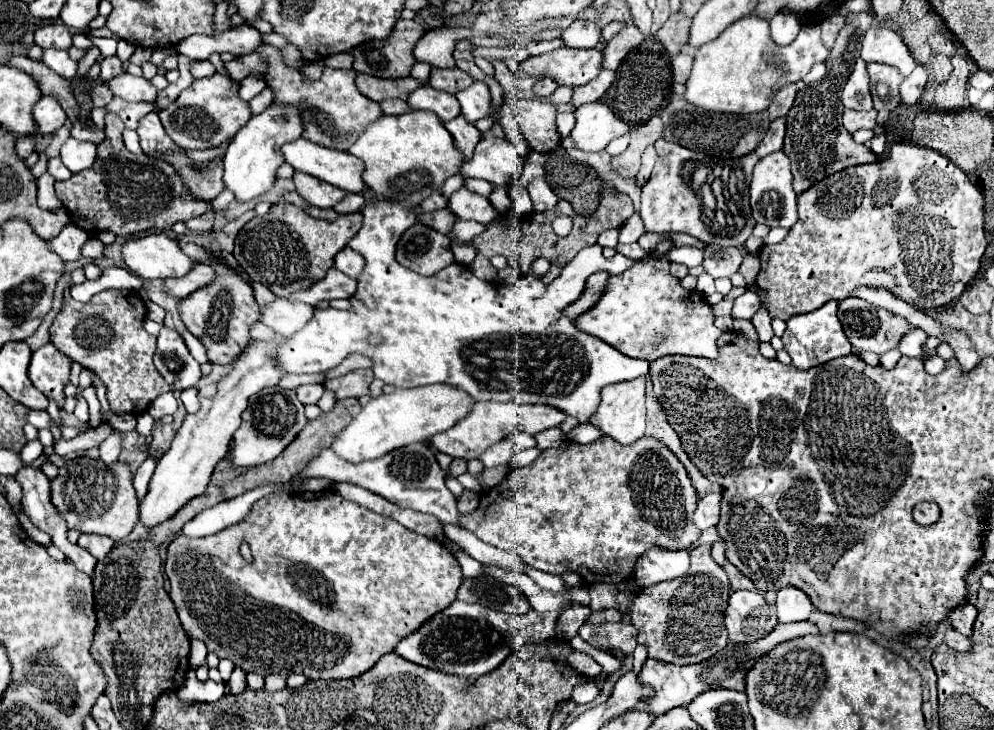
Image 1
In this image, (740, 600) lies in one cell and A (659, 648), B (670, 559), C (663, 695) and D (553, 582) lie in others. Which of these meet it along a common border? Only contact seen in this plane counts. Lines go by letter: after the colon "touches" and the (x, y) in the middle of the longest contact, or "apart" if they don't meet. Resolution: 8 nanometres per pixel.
A: touches (723, 616)
B: apart
C: touches (752, 641)
D: apart

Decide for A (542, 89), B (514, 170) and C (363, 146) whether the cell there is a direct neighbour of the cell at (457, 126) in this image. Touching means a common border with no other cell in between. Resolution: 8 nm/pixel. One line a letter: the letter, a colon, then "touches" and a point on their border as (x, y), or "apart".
A: apart
B: touches (474, 150)
C: touches (454, 141)

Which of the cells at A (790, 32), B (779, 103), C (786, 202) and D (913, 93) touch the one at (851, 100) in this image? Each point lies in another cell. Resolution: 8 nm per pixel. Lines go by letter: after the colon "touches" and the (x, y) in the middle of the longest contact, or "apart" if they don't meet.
A: apart
B: apart
C: apart
D: apart

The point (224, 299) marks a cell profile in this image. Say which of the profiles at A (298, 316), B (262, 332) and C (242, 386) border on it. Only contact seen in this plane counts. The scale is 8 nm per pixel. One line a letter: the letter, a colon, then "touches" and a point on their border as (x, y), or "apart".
A: touches (260, 313)
B: touches (249, 330)
C: touches (241, 354)

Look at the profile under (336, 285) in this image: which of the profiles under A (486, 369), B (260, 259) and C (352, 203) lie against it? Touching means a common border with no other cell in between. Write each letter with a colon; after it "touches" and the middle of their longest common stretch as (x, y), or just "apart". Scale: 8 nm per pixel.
A: touches (355, 289)
B: touches (311, 286)
C: apart

